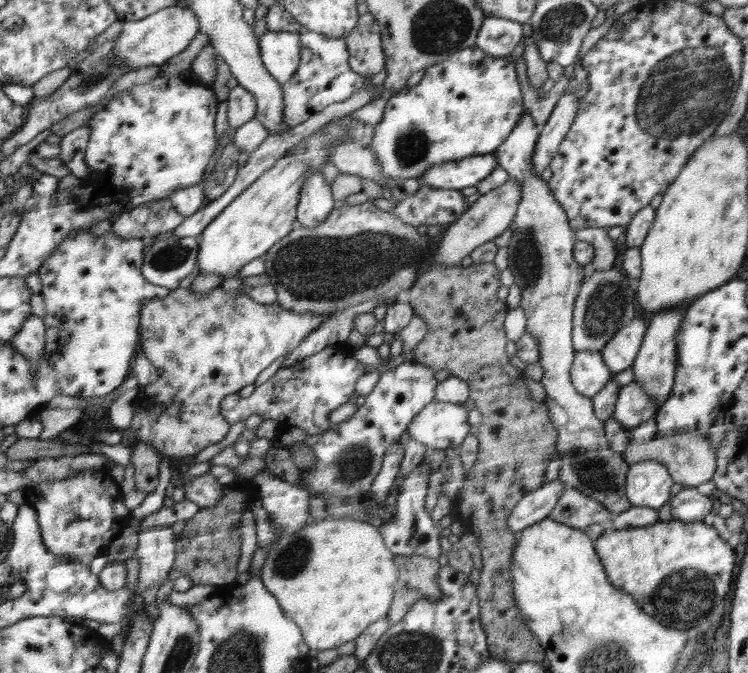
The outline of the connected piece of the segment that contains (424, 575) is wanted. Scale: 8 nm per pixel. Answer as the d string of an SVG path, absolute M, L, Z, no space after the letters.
M418 554L397 556L396 568L400 574L394 584L394 596L386 616L391 625L401 622L417 600L440 594L437 574L442 567L438 559Z

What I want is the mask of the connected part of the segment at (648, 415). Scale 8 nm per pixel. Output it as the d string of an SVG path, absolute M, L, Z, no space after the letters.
M632 382L618 391L612 418L624 429L632 430L654 418L658 410L658 402L654 402L640 384Z

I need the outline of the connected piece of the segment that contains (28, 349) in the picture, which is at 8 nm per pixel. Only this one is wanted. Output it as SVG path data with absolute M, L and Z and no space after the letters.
M32 314L18 335L14 337L13 346L21 350L31 362L34 368L40 369L42 358L48 342L45 320L36 314Z

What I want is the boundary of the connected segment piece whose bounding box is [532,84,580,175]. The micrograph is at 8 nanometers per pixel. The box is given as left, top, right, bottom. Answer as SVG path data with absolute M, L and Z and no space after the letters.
M572 84L566 90L555 105L542 131L539 133L535 146L534 156L532 156L532 171L536 171L538 175L548 167L553 156L558 152L562 140L566 138L570 126L576 118L580 99L575 92L577 85Z

